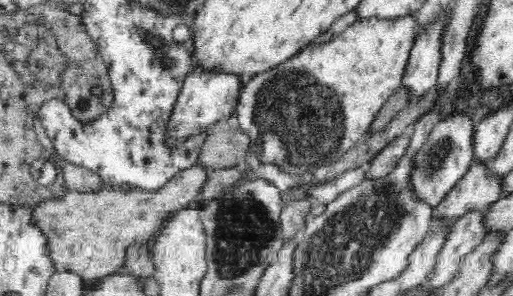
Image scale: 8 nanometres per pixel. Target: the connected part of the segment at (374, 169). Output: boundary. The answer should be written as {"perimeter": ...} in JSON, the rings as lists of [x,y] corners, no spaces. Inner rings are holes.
{"perimeter":[[[411,130],[405,131],[385,145],[366,168],[366,179],[378,179],[396,167],[397,161],[407,152],[412,139]]]}

